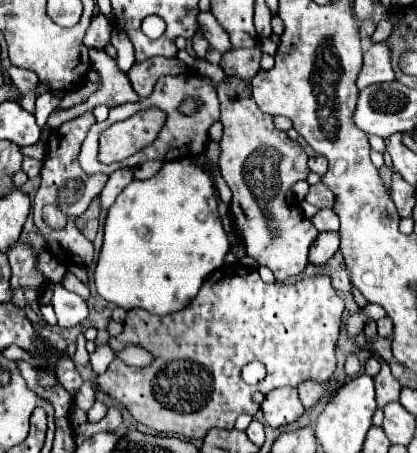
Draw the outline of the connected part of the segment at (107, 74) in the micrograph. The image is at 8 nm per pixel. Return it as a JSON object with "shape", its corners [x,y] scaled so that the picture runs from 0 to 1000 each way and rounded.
{"shape":[[[213,113],[218,126],[218,143],[223,152],[237,157],[242,166],[242,188],[237,196],[194,232],[180,232],[161,245],[127,245],[113,276],[118,280],[146,280],[156,267],[180,263],[189,249],[218,245],[228,232],[257,232],[257,236],[276,236],[290,227],[309,227],[309,223],[329,223],[329,205],[319,201],[309,170],[281,148],[276,130],[261,126],[252,113]]]}

